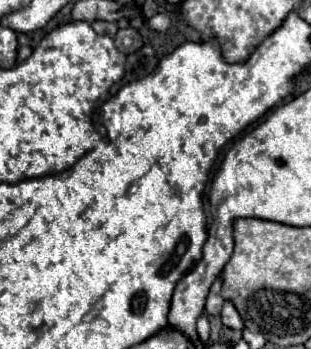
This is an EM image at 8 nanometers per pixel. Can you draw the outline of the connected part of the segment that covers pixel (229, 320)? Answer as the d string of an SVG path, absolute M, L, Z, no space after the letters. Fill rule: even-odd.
M225 302L223 310L221 310L221 322L223 322L223 326L227 326L231 330L243 330L243 320L231 302Z

